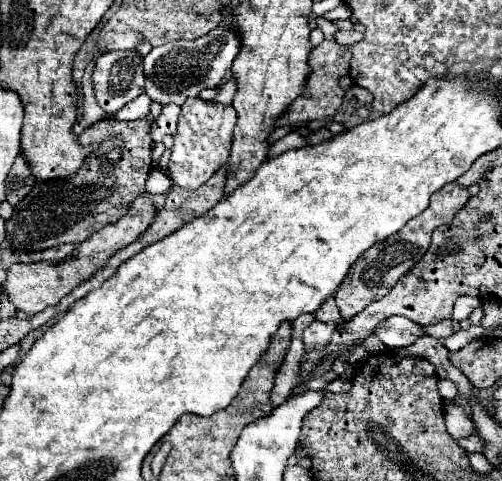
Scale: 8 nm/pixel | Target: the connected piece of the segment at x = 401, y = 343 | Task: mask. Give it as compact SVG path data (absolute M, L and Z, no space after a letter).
M395 316L395 318L387 318L387 322L383 322L379 326L379 330L375 330L377 336L381 336L381 340L389 346L389 348L405 348L415 344L417 338L425 336L427 332L423 330L423 326L403 318L403 316Z

